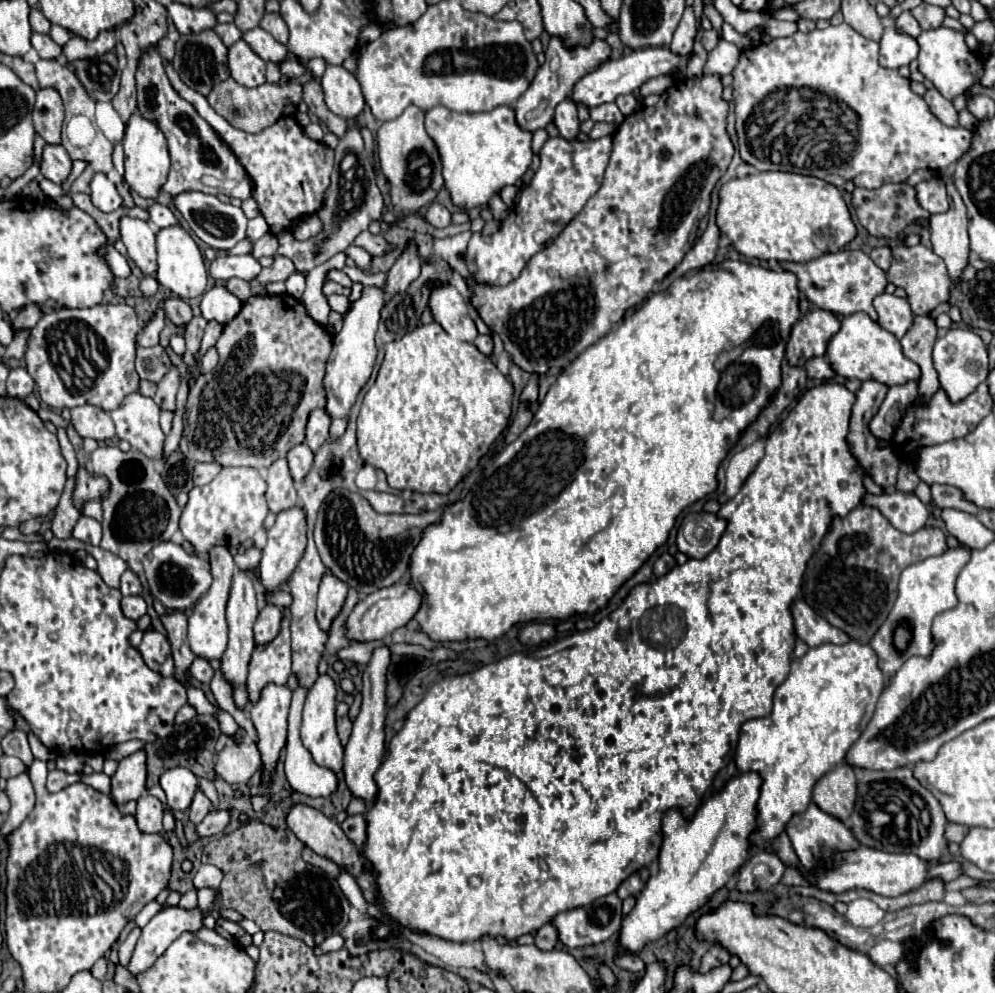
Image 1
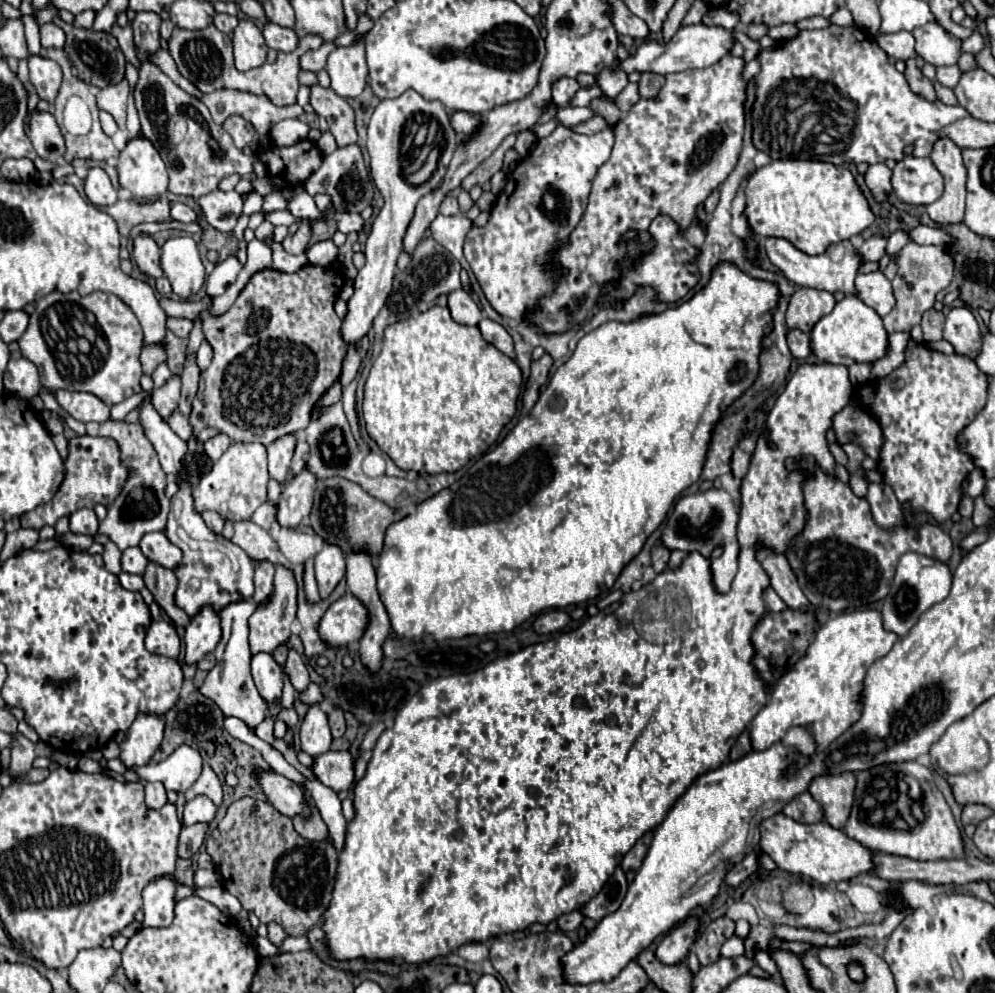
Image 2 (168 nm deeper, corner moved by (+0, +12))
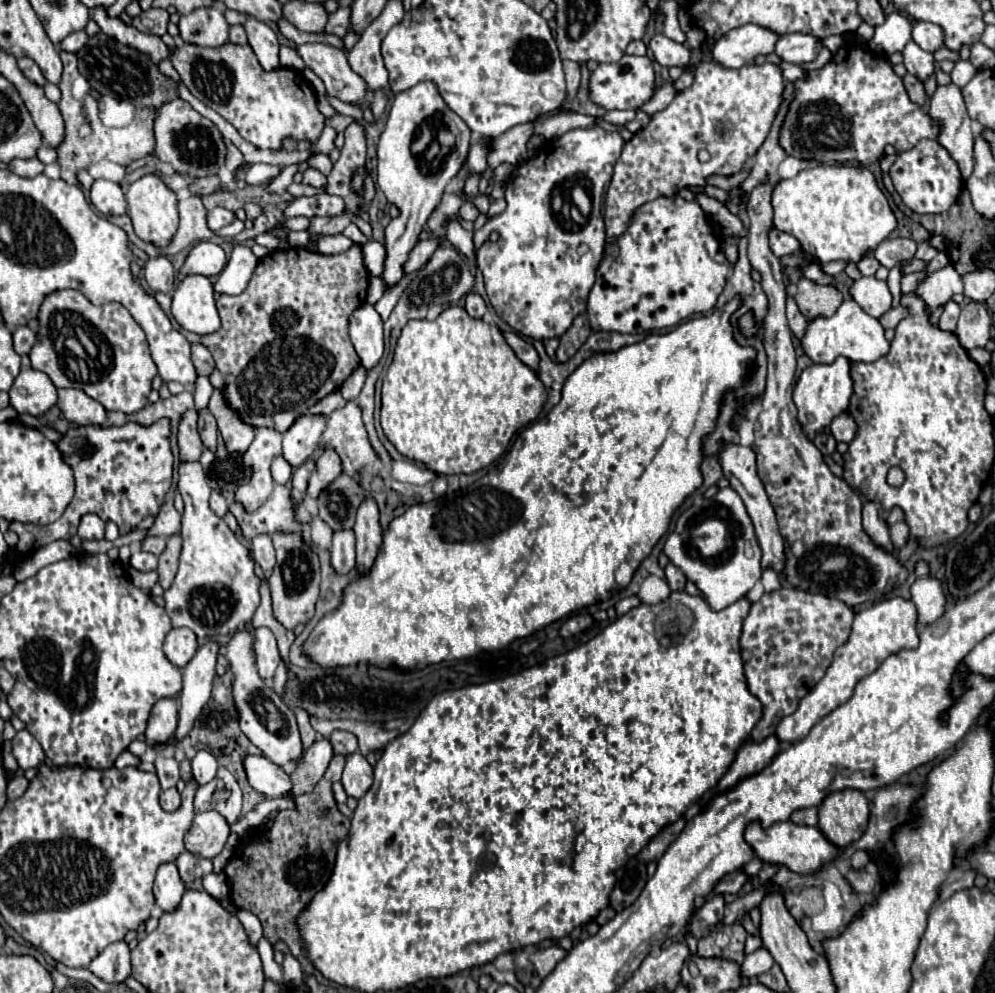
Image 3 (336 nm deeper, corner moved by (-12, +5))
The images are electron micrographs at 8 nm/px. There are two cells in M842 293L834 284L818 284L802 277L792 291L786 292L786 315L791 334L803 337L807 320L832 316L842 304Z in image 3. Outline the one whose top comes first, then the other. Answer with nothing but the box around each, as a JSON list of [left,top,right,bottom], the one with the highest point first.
[[793,277,843,320],[786,290,807,340]]

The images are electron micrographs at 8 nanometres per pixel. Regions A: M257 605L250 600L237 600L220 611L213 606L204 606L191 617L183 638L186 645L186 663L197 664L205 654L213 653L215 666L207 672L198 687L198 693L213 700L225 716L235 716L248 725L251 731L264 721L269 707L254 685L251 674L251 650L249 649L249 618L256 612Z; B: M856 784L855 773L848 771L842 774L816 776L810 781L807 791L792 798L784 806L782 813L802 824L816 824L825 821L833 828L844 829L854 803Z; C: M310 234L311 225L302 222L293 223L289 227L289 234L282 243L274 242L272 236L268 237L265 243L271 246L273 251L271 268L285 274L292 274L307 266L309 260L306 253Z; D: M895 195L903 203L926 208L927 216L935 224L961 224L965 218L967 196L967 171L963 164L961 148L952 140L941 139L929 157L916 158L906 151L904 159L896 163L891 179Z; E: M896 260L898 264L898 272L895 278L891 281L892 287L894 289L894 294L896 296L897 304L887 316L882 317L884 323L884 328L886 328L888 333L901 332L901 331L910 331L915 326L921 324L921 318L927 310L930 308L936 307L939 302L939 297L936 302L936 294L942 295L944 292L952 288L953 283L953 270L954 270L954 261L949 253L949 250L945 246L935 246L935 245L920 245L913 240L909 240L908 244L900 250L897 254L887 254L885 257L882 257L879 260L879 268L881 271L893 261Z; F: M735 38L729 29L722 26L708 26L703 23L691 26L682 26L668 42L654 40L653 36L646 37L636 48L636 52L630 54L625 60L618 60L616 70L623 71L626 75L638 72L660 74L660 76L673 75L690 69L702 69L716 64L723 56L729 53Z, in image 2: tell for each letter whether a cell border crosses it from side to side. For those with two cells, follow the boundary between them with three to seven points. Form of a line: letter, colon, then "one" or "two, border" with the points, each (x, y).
A: two, border (219, 611), (221, 638), (215, 646), (213, 653)
B: two, border (807, 790), (821, 805), (825, 820)
C: two, border (281, 243), (281, 247), (287, 253), (305, 253)
D: two, border (929, 157), (942, 176), (944, 186), (941, 194), (926, 208)
E: one
F: one

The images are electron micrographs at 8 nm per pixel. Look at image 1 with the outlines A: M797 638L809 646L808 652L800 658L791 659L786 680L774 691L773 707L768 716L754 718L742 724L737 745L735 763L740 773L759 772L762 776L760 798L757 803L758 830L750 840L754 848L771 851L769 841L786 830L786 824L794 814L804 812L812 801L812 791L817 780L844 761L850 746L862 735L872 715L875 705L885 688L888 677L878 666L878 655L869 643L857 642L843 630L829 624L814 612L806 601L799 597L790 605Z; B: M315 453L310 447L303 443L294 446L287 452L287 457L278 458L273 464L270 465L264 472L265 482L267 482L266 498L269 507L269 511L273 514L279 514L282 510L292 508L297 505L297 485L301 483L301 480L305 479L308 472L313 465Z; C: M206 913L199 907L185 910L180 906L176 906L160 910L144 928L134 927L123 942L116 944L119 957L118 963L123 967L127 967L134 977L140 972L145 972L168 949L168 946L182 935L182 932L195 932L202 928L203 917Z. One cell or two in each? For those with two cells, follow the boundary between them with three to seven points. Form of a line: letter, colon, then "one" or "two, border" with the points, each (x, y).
A: two, border (851, 639), (844, 643), (827, 642), (809, 647)
B: two, border (287, 457), (286, 461), (289, 472), (296, 485)
C: two, border (142, 929), (135, 943), (131, 958), (128, 961), (128, 966)

